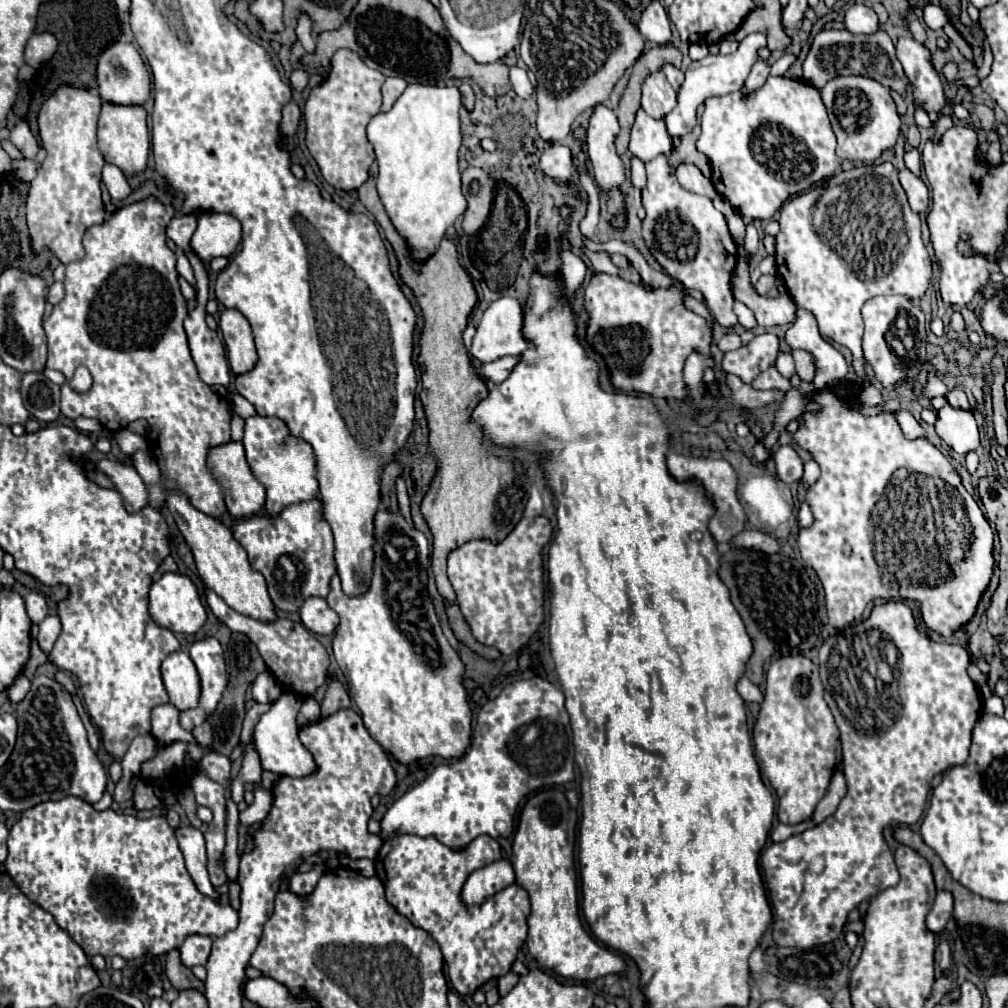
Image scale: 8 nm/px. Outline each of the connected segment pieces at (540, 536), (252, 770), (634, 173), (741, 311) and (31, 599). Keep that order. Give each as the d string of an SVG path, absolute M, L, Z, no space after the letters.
M543 516L523 518L515 530L501 542L491 544L489 540L473 540L449 554L449 580L457 592L459 608L467 618L473 636L487 646L497 648L501 654L515 654L529 638L537 632L543 622L543 558L541 548L551 540L551 522Z
M249 742L247 750L245 750L243 764L241 764L241 768L239 768L239 772L237 772L237 776L233 778L233 784L231 784L235 802L239 802L243 798L247 782L259 782L261 772L263 772L263 768L261 768L261 762L259 762L259 754L255 754L255 746L253 746L253 742Z
M633 158L633 160L631 160L631 184L633 184L635 188L639 188L639 190L647 184L645 166L643 166L643 162L641 162L639 158Z
M735 302L733 306L737 318L739 318L739 324L745 328L745 330L755 330L757 328L757 320L753 316L753 312L743 304L743 302Z
M29 592L25 596L25 606L33 624L39 624L47 616L47 602L39 592Z

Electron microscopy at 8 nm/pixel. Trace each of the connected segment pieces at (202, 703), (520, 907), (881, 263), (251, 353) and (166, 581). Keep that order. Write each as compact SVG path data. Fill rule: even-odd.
M217 638L197 640L191 646L189 656L199 672L201 694L199 694L199 706L183 710L179 714L179 724L185 730L193 730L195 726L209 720L209 716L215 712L215 706L219 704L219 698L223 696L223 690L227 688L227 668L225 668L223 648Z
M395 834L387 838L375 858L377 876L385 884L387 902L397 908L399 914L409 918L415 926L427 930L433 940L439 944L443 958L449 966L449 980L459 994L473 994L485 980L501 978L511 970L511 964L517 958L519 948L527 938L527 916L529 916L529 894L521 886L507 886L499 894L489 896L479 906L467 906L461 900L463 882L469 878L471 872L485 866L487 862L495 862L501 858L501 848L497 840L491 836L475 838L467 850L455 852L443 846L437 838L419 838L415 834Z
M885 162L881 166L861 166L849 172L841 172L837 178L831 180L831 186L817 186L805 194L789 198L781 206L779 224L781 230L777 234L775 250L777 276L781 276L793 302L815 316L823 338L839 342L853 352L853 368L859 376L863 376L863 304L881 294L899 294L911 300L921 300L931 280L931 258L921 240L921 222L919 216L909 208L905 190L901 188L897 178L897 170L893 168L893 164ZM815 214L825 216L825 222L817 226Z
M223 310L219 328L223 332L223 340L227 346L231 372L235 376L251 372L257 362L257 352L255 352L255 342L247 318L237 310Z
M175 572L163 574L151 586L151 592L149 592L149 614L159 626L163 626L163 628L167 628L171 632L185 632L185 634L195 634L197 630L201 630L201 626L207 620L207 612L205 612L205 608L201 604L197 586L193 584L193 580L189 576L175 574Z

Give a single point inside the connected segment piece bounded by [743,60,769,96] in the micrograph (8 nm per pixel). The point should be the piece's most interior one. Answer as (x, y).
(759, 72)

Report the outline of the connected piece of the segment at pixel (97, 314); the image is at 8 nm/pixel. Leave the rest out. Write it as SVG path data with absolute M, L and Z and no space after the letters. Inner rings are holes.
M147 198L117 210L107 222L91 226L85 232L83 246L87 254L83 260L65 266L65 296L53 306L51 316L43 322L49 346L47 368L59 370L65 376L65 384L61 384L61 412L67 418L95 418L111 432L127 428L133 420L145 418L149 422L149 450L161 468L165 486L187 496L189 504L199 512L219 518L225 512L225 500L219 482L207 466L207 454L213 446L231 440L231 410L223 396L201 382L189 352L187 334L183 330L187 302L177 282L177 258L165 244L165 226L173 214L173 208L159 204L155 198ZM129 292L137 294L137 304L133 306ZM81 364L87 366L93 376L93 388L87 394L77 394L69 388L69 378Z

